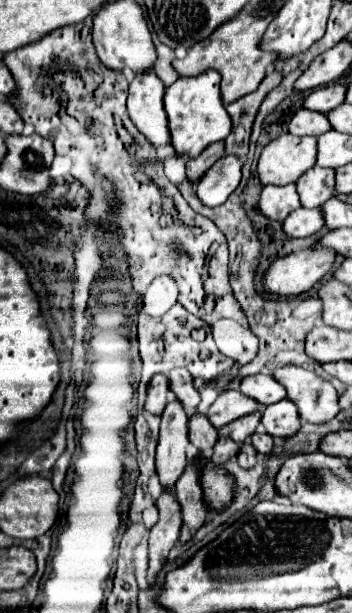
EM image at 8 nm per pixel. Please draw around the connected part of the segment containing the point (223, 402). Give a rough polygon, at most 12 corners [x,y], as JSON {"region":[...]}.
{"region":[[238,390],[222,392],[208,410],[214,428],[262,410]]}

